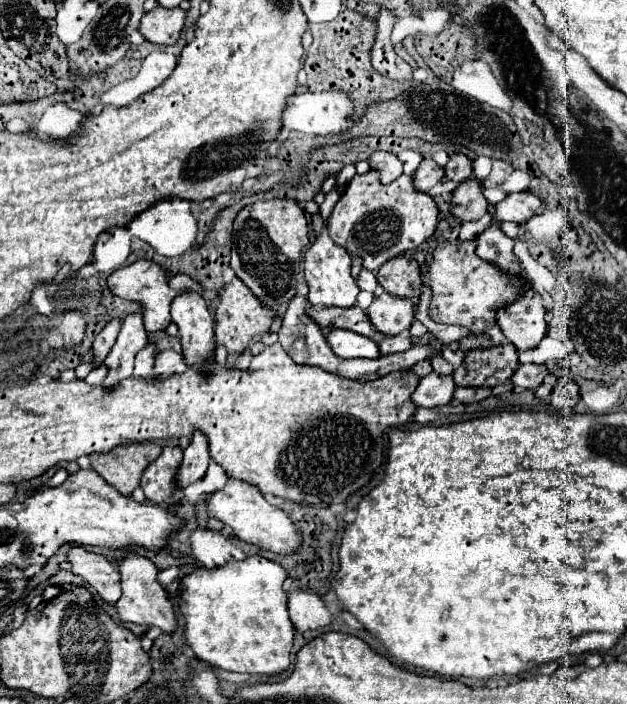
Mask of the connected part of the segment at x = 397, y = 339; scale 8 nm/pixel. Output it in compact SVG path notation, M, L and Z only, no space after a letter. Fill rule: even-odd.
M385 336L379 344L381 356L403 352L403 350L409 350L409 348L411 348L411 340L407 336Z

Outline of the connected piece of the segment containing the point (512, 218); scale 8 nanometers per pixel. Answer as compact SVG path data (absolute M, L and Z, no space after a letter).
M525 190L525 192L519 192L519 194L509 194L505 200L501 200L497 206L495 206L495 220L497 222L525 222L529 220L531 216L539 214L541 212L541 200Z

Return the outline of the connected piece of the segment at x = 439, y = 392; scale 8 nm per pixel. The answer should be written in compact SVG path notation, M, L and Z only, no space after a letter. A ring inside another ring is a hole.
M431 372L425 378L421 378L421 382L417 384L413 392L413 402L423 408L439 408L453 400L453 390L455 390L455 384L451 376L443 378Z

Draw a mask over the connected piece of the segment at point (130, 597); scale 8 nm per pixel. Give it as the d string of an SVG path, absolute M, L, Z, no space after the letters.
M129 554L125 560L119 562L119 572L121 572L121 588L123 588L123 596L121 600L115 604L117 612L119 612L119 620L123 622L133 622L133 624L145 624L145 626L157 626L161 632L165 634L173 634L177 630L177 616L175 610L169 602L167 592L163 590L163 586L157 582L157 568L149 558L137 556L137 554Z

